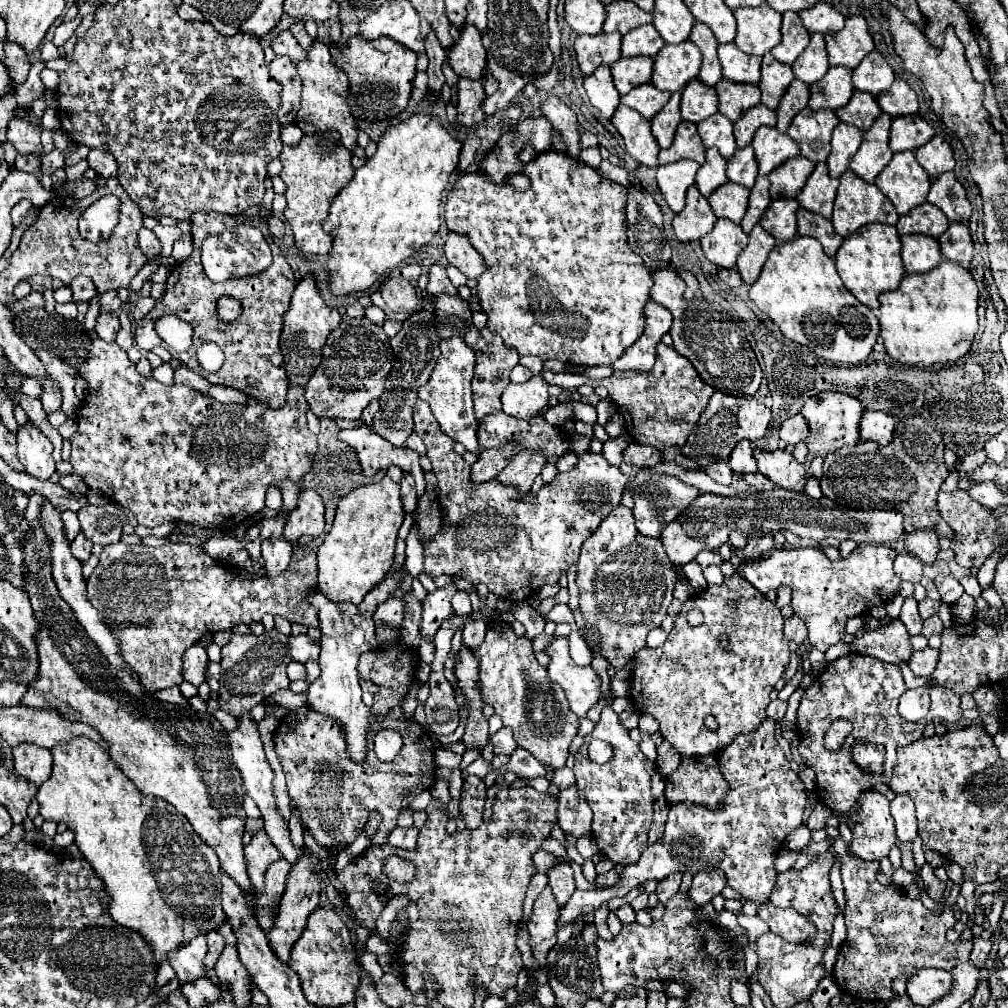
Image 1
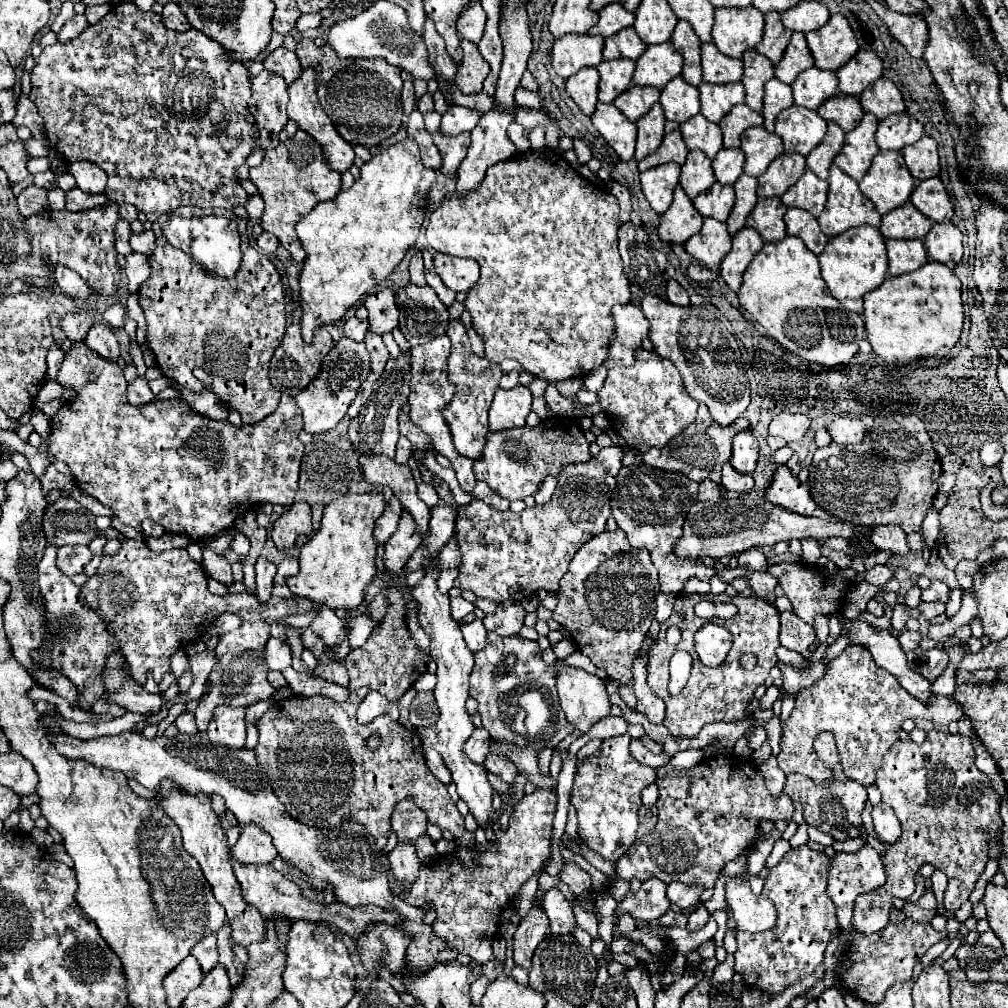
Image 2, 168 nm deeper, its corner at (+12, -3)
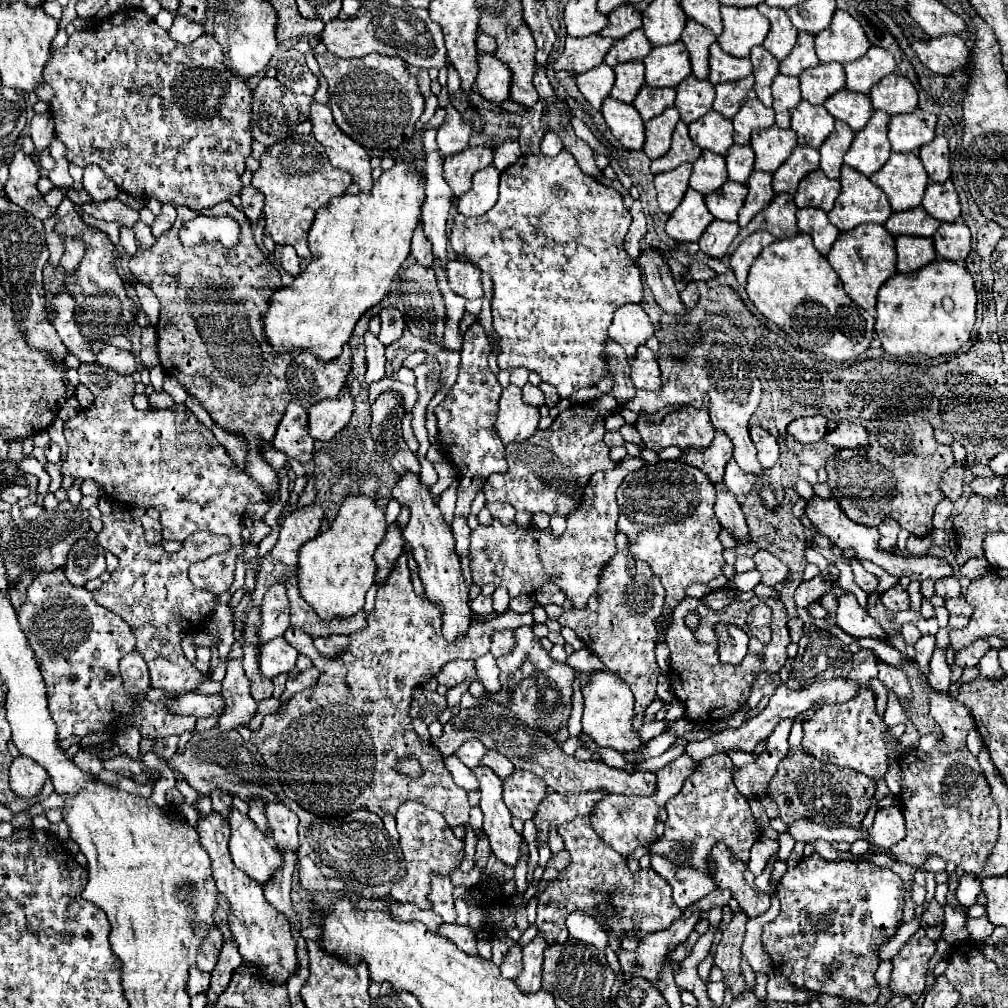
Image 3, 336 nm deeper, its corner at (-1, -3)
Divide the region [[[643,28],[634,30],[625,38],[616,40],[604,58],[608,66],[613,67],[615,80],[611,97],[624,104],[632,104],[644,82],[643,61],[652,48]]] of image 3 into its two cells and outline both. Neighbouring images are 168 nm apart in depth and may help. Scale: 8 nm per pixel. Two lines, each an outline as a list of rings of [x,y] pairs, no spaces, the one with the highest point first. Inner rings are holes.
[[[638,28],[625,38],[616,40],[612,48],[607,52],[604,61],[611,67],[618,66],[623,62],[642,61],[653,47],[653,44],[645,36],[643,28]]]
[[[643,61],[623,62],[613,67],[615,80],[611,89],[611,97],[624,104],[632,104],[644,82]]]

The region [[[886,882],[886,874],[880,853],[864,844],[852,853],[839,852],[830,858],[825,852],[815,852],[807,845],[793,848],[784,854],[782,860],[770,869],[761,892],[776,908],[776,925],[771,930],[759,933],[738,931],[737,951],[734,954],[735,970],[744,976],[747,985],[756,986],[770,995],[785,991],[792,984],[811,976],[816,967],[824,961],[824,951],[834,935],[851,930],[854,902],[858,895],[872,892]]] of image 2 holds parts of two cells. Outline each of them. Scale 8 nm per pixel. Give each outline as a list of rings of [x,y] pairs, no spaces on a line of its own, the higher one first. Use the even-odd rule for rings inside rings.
[[[864,844],[858,851],[852,853],[839,852],[831,858],[831,867],[828,874],[828,897],[836,905],[836,915],[841,931],[851,930],[851,917],[854,902],[858,895],[872,892],[886,882],[886,874],[882,865],[880,853]]]
[[[807,845],[793,848],[770,869],[761,892],[776,908],[776,925],[759,933],[738,931],[735,970],[744,976],[747,985],[756,986],[770,995],[785,991],[792,984],[811,976],[824,961],[824,951],[841,928],[836,905],[828,897],[828,874],[831,858],[825,852],[815,852]]]

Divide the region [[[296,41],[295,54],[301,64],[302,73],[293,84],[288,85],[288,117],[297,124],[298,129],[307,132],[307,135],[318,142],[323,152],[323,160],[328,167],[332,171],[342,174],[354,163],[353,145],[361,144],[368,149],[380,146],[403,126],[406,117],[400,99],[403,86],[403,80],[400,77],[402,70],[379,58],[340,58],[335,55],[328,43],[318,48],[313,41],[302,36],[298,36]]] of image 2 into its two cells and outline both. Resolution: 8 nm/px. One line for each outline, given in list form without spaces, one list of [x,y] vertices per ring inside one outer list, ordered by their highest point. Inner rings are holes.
[[[298,36],[296,41],[295,54],[298,56],[299,64],[302,69],[314,68],[318,101],[326,115],[329,116],[331,124],[335,126],[335,131],[338,131],[346,143],[361,144],[368,149],[374,148],[374,146],[380,146],[400,130],[406,120],[403,103],[400,99],[403,86],[400,68],[379,58],[343,59],[335,55],[328,43],[318,48],[313,41],[302,36]]]
[[[314,68],[302,69],[301,76],[288,85],[289,103],[287,106],[287,114],[290,120],[293,120],[298,129],[307,132],[307,135],[316,140],[323,152],[323,160],[328,164],[328,167],[334,171],[342,174],[347,171],[354,163],[355,152],[352,149],[353,144],[346,143],[342,136],[335,131],[335,126],[331,124],[331,120],[322,105],[318,101],[316,94],[316,81]]]

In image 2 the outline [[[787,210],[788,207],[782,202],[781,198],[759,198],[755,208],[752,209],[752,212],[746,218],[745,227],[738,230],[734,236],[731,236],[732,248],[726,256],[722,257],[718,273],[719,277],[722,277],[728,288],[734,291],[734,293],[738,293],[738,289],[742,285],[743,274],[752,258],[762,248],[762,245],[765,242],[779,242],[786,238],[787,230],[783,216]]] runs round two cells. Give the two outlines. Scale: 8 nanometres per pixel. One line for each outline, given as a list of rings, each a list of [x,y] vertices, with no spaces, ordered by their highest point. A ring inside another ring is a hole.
[[[759,198],[755,208],[746,218],[745,227],[754,228],[763,242],[779,242],[787,236],[783,216],[788,207],[781,198]]]
[[[748,227],[738,230],[737,234],[731,236],[731,240],[732,248],[726,256],[722,257],[718,273],[719,277],[722,277],[726,282],[728,288],[734,293],[738,293],[748,264],[765,242],[754,228]]]

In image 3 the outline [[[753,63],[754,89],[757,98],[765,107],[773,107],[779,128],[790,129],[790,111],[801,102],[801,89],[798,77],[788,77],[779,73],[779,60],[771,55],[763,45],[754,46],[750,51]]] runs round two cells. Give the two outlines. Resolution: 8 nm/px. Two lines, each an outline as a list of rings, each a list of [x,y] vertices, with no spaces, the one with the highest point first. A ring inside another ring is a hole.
[[[763,45],[754,46],[750,51],[753,63],[754,89],[757,98],[765,107],[772,107],[772,82],[779,74],[779,60],[771,55]]]
[[[777,74],[772,82],[772,98],[777,126],[790,129],[790,111],[802,100],[798,77]]]

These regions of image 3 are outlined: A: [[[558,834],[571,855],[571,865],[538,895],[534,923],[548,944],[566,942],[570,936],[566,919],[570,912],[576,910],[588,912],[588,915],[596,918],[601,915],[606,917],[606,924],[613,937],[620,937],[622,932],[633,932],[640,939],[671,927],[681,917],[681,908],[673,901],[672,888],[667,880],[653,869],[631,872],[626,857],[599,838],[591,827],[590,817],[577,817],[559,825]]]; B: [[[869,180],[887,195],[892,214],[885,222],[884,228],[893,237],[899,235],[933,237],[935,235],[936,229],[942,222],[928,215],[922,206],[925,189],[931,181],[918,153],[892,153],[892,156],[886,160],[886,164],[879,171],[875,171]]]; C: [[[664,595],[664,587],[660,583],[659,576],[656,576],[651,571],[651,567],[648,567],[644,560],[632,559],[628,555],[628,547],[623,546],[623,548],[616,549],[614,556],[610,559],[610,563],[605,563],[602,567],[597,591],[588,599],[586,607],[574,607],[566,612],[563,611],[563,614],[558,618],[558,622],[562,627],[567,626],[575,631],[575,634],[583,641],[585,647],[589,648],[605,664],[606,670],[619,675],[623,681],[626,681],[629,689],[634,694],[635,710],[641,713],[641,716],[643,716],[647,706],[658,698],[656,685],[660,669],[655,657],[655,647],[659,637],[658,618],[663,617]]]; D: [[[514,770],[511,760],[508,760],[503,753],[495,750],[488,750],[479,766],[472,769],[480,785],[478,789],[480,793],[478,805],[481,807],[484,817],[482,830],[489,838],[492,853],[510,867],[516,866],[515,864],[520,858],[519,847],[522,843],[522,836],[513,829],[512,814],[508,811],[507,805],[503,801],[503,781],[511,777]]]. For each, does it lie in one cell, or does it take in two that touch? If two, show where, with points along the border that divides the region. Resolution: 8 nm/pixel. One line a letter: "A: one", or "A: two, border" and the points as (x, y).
A: one
B: two, border (921, 205), (917, 204), (908, 209), (892, 212)
C: one
D: two, border (480, 763), (486, 765), (502, 781)

